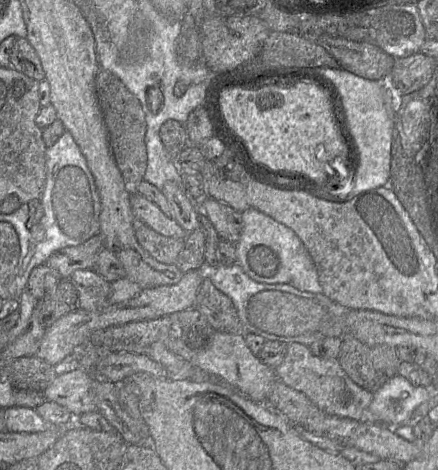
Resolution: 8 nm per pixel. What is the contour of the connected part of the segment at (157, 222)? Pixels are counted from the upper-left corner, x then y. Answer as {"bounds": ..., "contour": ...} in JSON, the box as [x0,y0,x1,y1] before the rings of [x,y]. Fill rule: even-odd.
{"bounds":[131,193,188,239],"contour":[[[138,193],[132,194],[131,209],[135,219],[142,221],[157,233],[167,237],[186,239],[188,233],[145,196]]]}

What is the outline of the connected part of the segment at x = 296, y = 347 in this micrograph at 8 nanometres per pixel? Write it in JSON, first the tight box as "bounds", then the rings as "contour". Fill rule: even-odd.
{"bounds":[274,343,373,421],"contour":[[[290,343],[285,359],[274,370],[280,381],[303,393],[324,414],[370,421],[368,407],[373,393],[353,382],[342,369],[338,358],[323,359],[315,356],[304,344]]]}

